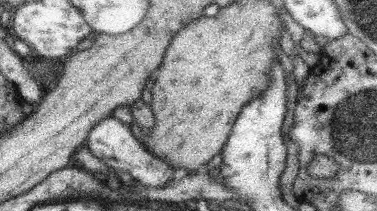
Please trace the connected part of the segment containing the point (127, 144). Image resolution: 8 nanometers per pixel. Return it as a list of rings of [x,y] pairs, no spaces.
[[[108,116],[98,121],[90,132],[83,144],[88,151],[97,157],[116,172],[126,171],[132,179],[146,187],[160,187],[170,180],[174,180],[174,170],[168,167],[168,164],[160,159],[154,159],[145,148],[142,148],[140,142],[134,138],[129,127],[125,127],[118,119]]]

